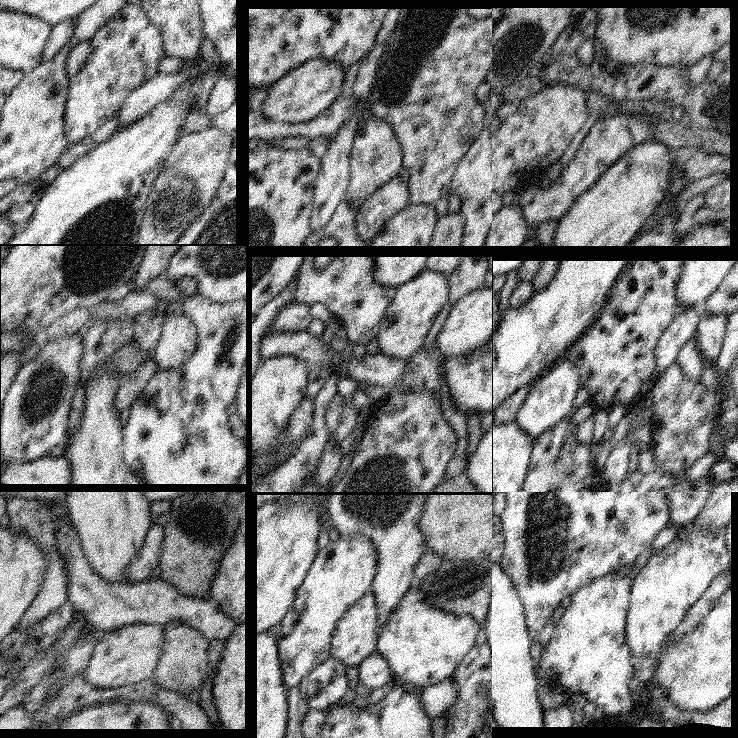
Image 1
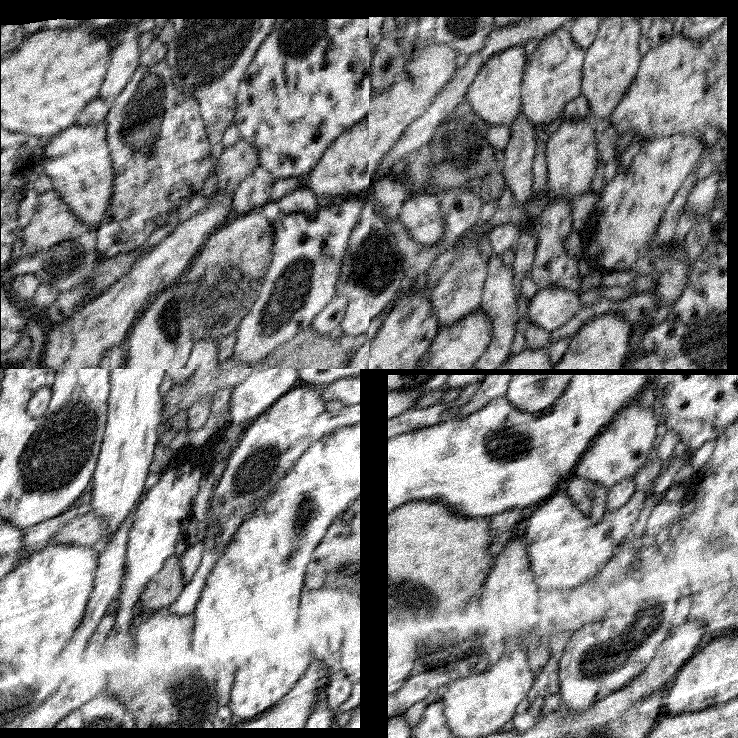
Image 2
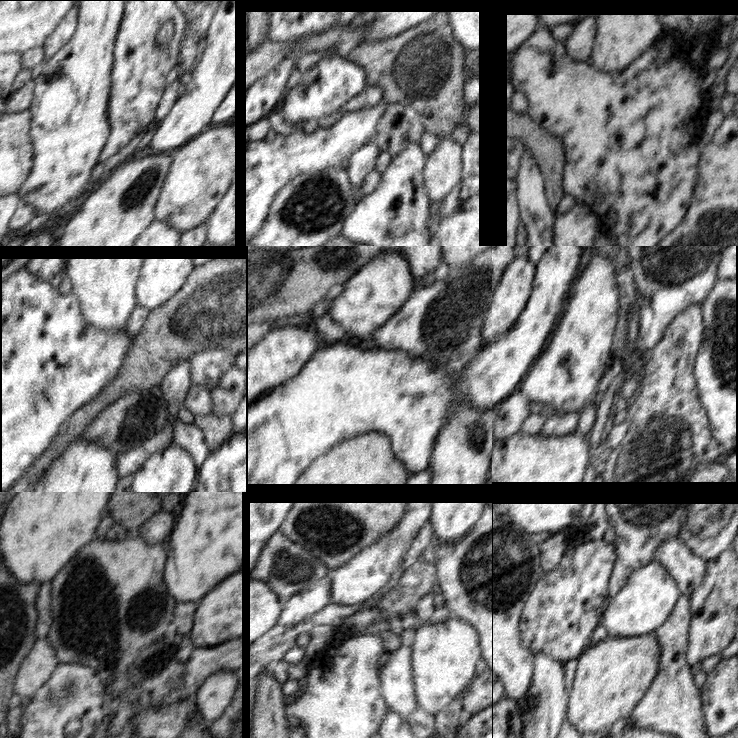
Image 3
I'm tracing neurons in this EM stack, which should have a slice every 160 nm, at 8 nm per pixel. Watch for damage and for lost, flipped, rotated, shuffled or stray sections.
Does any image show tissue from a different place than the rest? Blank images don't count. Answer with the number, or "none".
none

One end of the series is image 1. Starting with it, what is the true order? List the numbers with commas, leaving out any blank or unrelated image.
1, 2, 3

